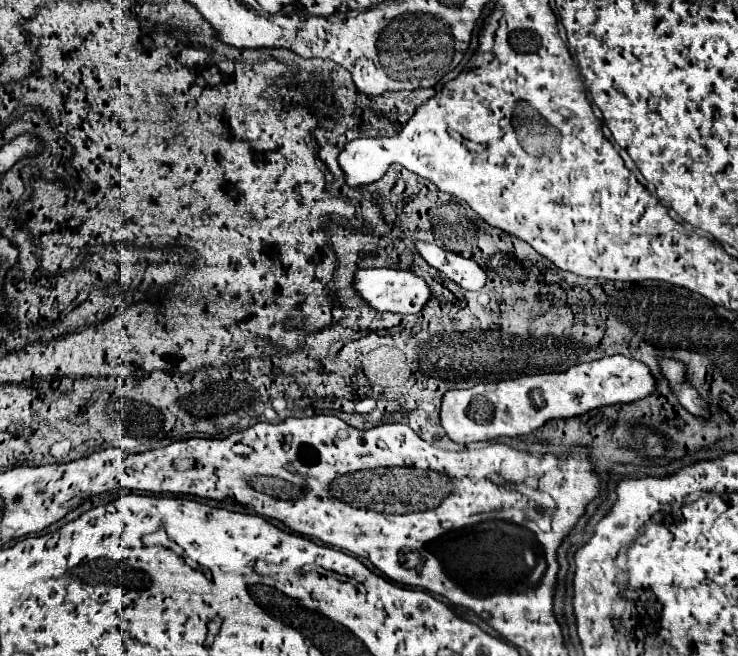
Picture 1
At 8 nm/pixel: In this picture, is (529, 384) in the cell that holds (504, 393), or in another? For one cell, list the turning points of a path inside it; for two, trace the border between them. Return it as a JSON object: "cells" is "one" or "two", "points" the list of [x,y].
{"cells":"one","points":[[517,390]]}

